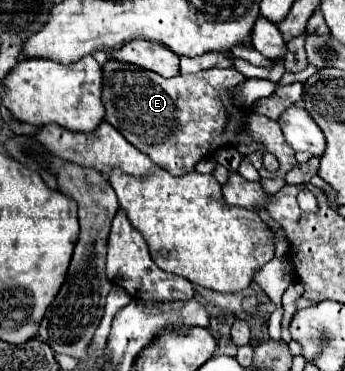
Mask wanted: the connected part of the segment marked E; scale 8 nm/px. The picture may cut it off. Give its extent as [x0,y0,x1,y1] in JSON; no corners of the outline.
[101,58,297,178]

